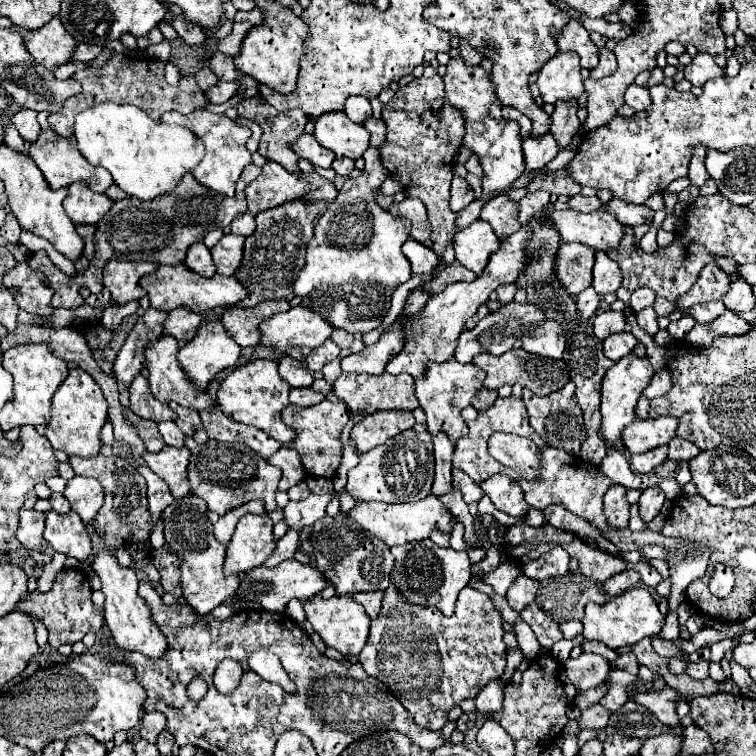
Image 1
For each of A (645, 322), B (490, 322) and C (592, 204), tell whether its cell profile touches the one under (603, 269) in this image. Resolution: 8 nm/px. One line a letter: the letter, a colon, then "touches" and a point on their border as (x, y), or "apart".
A: apart
B: apart
C: apart

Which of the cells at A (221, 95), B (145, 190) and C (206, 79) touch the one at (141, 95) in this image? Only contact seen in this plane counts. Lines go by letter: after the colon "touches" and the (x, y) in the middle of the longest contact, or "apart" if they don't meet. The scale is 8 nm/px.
A: touches (206, 96)
B: touches (132, 105)
C: touches (198, 84)

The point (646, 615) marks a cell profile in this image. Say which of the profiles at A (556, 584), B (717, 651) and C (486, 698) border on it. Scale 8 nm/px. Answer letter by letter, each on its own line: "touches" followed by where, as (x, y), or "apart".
A: touches (594, 603)
B: apart
C: apart

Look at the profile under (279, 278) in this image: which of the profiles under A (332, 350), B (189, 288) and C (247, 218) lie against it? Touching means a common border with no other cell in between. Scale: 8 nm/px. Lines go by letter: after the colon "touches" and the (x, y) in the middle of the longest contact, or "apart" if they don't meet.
A: apart
B: touches (241, 286)
C: touches (254, 228)

